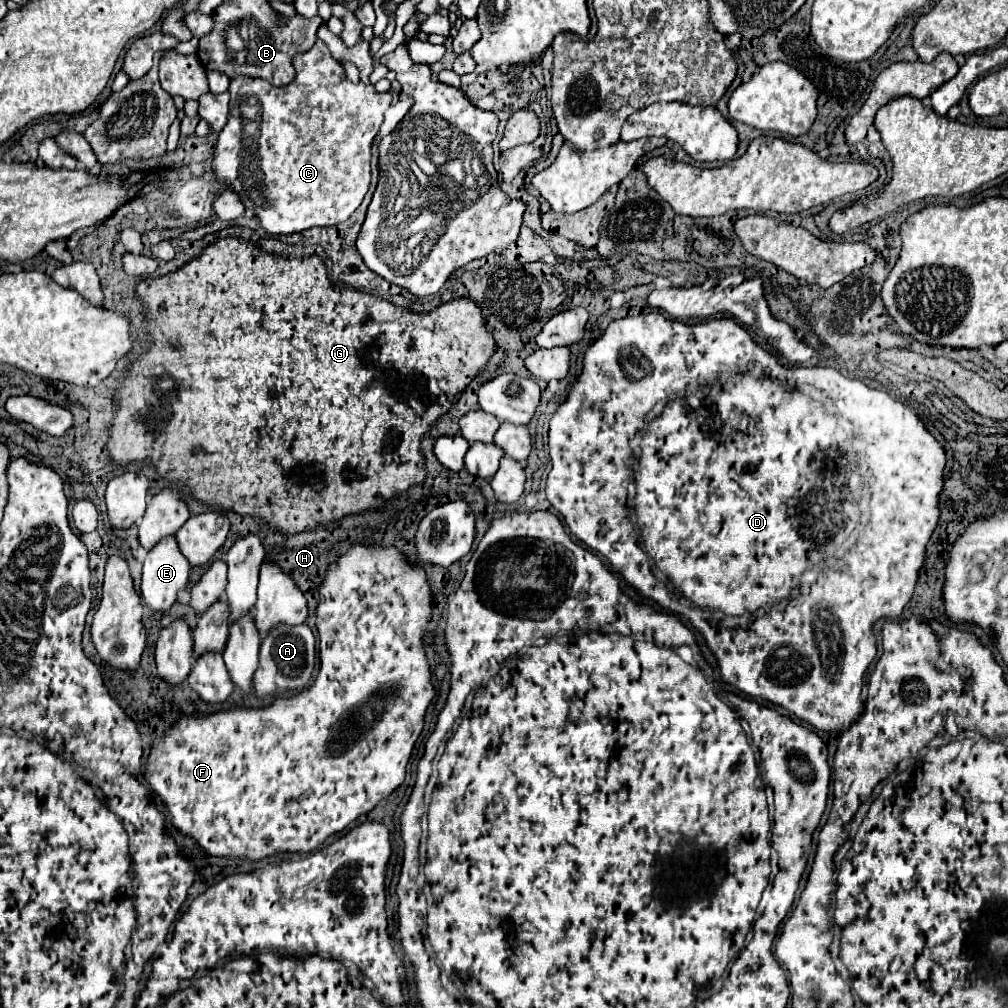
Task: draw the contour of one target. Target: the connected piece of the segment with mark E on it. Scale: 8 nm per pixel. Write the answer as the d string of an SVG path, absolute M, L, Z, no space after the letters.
M176 538L158 542L144 560L142 598L152 612L166 612L178 602L178 592L188 584L188 560L182 558Z

